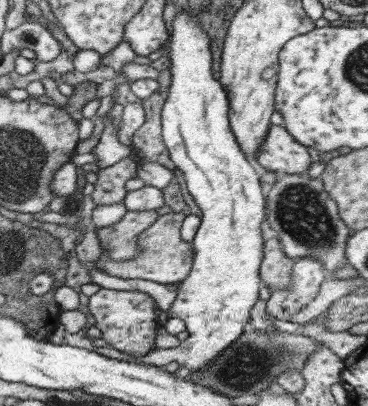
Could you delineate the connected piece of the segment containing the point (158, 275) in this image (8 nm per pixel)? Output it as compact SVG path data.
M167 213L160 215L147 229L144 229L136 239L136 249L140 249L133 257L126 260L115 261L108 256L105 248L100 253L94 266L107 275L121 277L121 279L147 279L162 284L181 283L189 273L193 251L191 243L181 239L180 227L184 215L181 213Z

